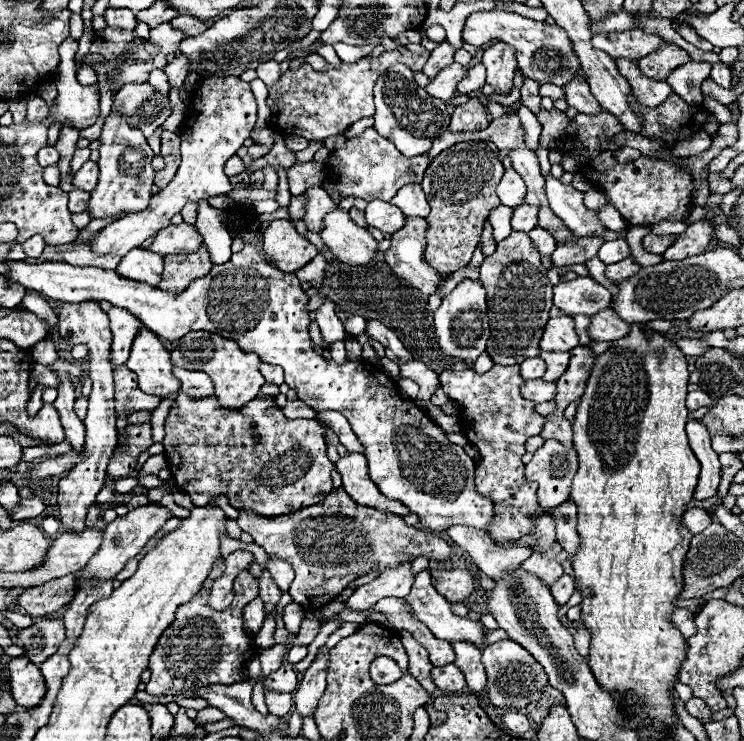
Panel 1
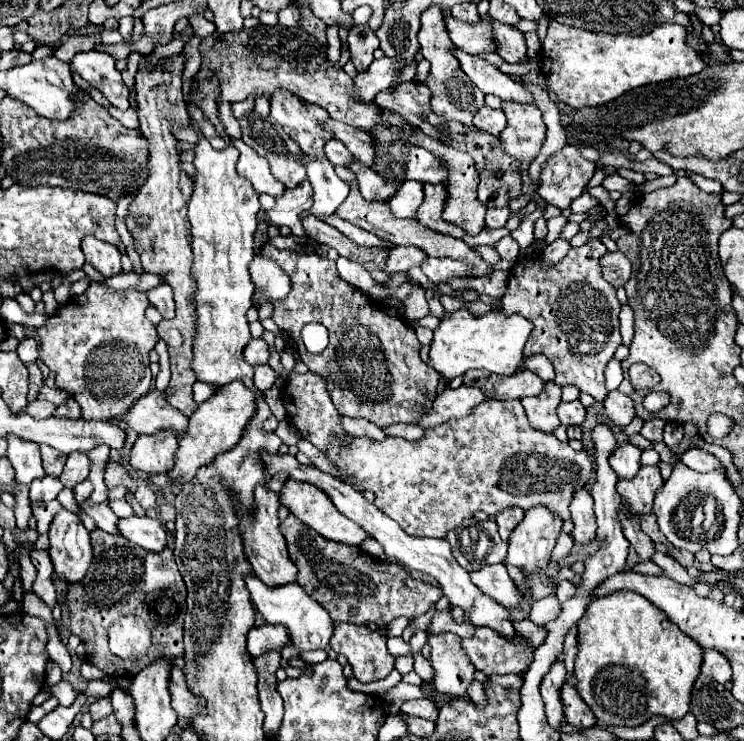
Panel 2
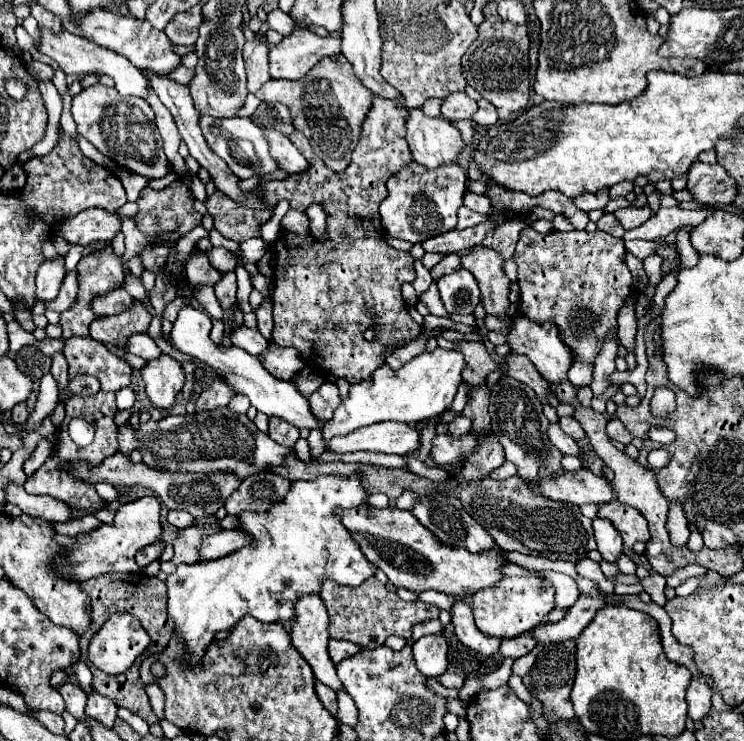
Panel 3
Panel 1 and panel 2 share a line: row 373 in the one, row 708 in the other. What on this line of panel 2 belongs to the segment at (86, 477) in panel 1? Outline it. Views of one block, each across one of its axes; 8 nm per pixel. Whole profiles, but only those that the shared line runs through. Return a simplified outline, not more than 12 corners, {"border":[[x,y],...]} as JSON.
{"border":[[110,698],[94,700],[88,712],[94,722],[112,714]]}

